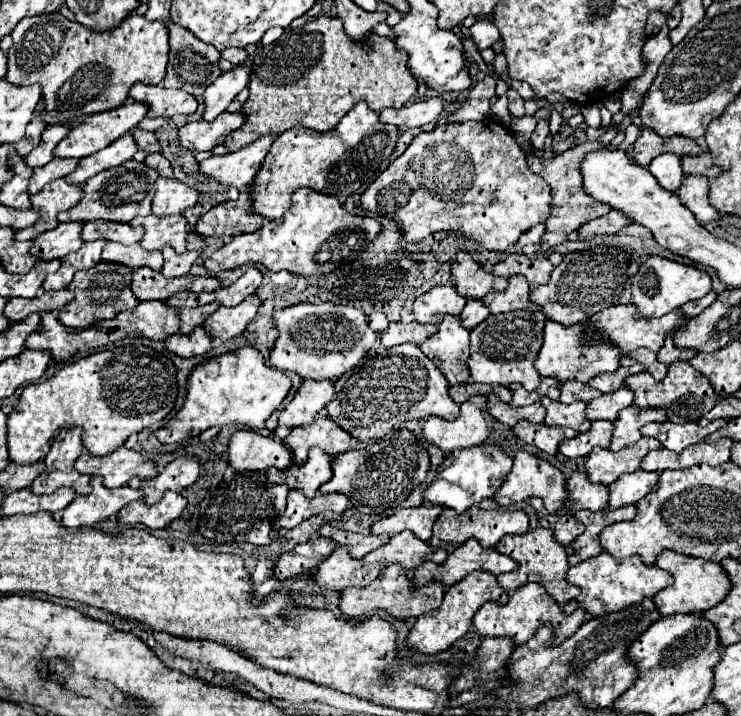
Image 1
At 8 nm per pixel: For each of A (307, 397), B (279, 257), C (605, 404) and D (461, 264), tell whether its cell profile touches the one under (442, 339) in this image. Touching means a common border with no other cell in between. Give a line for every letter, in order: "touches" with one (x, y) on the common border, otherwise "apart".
A: apart
B: apart
C: apart
D: apart

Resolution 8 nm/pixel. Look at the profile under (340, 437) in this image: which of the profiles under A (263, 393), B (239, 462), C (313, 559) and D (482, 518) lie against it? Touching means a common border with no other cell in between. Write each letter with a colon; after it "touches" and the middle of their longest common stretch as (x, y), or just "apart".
A: apart
B: touches (289, 448)
C: apart
D: apart

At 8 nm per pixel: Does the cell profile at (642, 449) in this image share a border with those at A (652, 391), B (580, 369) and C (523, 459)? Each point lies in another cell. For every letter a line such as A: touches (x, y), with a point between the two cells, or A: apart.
A: apart
B: apart
C: apart

